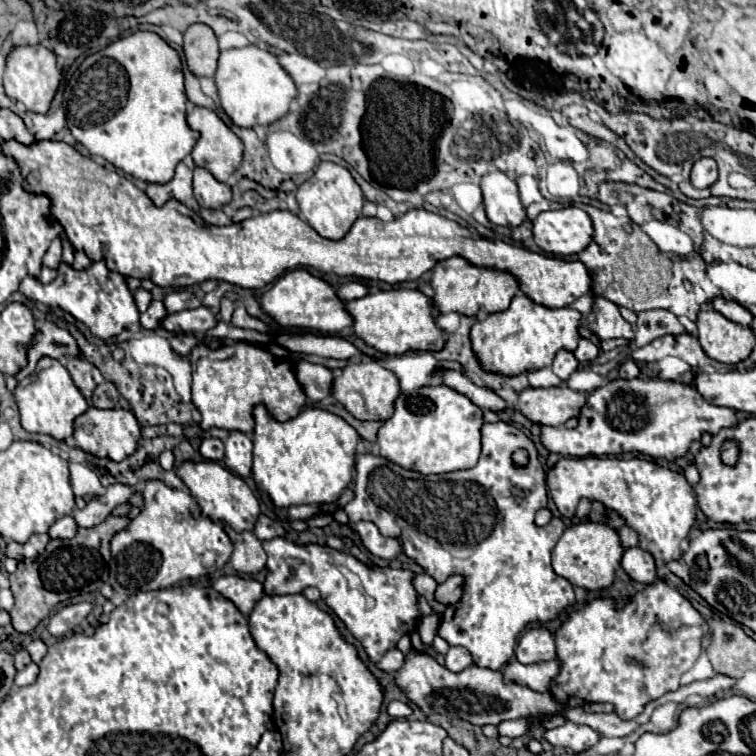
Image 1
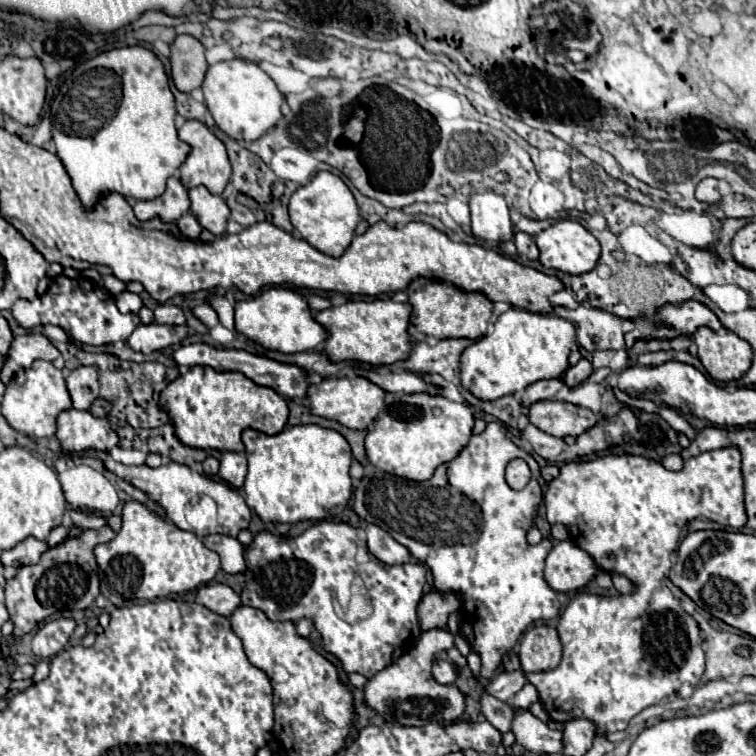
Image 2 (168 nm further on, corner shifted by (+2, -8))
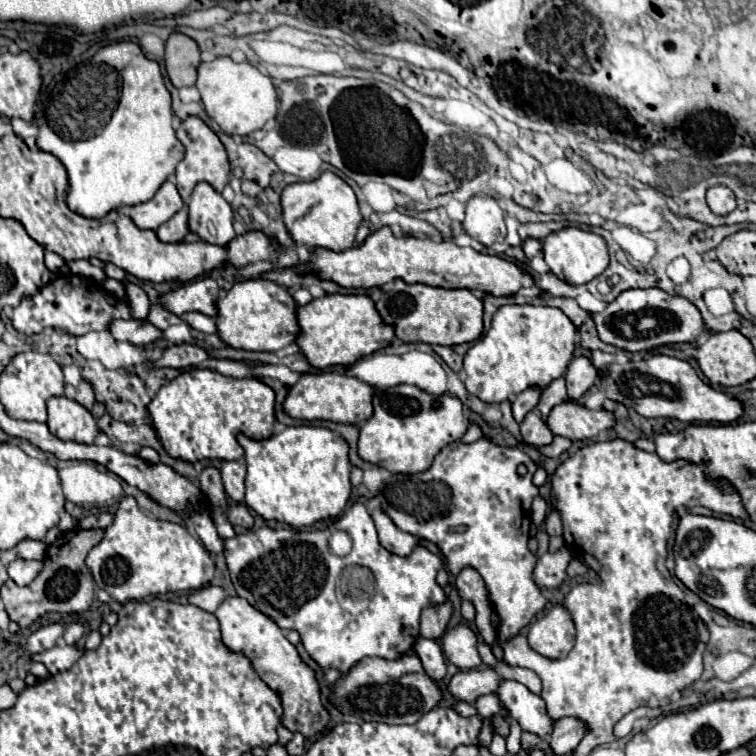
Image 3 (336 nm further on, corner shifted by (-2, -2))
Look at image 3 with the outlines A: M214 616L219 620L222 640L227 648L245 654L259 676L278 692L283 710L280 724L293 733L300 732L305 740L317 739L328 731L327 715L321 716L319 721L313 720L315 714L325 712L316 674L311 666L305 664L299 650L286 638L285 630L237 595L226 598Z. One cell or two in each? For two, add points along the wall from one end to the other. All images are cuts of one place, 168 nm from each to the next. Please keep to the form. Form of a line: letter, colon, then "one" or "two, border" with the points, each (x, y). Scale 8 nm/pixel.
A: one

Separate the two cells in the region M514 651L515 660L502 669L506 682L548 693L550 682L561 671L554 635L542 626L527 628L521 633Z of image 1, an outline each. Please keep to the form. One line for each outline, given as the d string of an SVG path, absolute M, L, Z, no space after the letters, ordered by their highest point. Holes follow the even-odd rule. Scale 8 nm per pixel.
M540 626L527 628L516 644L515 660L521 664L538 664L556 658L556 639L549 630Z
M558 658L529 665L512 660L502 671L506 682L528 686L535 692L548 693L550 682L561 671L561 664Z

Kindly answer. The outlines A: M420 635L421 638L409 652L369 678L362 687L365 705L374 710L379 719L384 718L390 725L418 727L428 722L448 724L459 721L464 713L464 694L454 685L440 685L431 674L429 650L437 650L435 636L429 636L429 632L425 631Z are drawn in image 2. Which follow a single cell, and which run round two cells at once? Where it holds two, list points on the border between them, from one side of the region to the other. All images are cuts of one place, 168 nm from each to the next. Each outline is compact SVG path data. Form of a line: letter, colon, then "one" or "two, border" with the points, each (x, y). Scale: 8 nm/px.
A: one

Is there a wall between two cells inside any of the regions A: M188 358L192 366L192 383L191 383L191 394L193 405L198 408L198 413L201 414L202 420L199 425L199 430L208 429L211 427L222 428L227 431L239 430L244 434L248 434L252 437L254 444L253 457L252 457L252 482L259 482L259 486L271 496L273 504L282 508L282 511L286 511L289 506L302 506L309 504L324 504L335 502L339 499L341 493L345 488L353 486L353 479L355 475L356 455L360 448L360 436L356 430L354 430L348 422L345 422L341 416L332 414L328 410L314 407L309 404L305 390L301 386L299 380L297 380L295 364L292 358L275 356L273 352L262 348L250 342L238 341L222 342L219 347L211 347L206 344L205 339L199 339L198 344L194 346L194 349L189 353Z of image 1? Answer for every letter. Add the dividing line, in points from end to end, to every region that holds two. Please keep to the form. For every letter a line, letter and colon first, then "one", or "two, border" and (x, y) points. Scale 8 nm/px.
A: two, border (310, 405), (293, 417), (280, 420), (259, 403), (252, 410), (254, 425), (251, 435)

